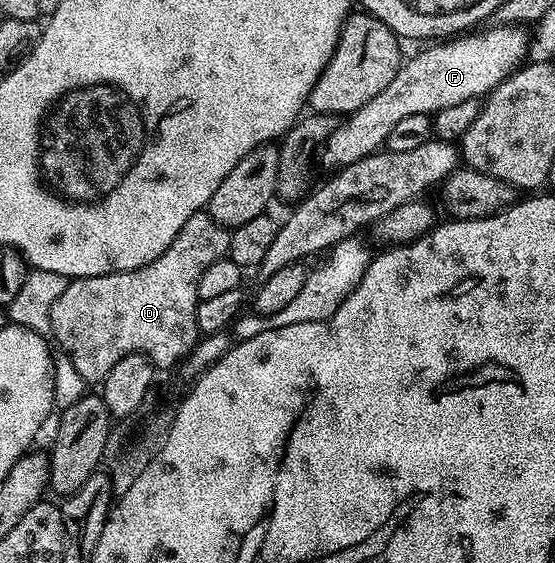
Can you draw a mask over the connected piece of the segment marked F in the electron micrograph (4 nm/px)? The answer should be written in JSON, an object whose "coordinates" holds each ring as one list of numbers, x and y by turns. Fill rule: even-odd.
{"coordinates":[[493,24,490,27,490,30,478,29,430,45,433,46,430,50,419,51,410,62,409,59,402,61,391,84,373,100,350,113,325,139,323,151,334,162,334,167,350,166,368,154,378,153,385,146,391,128,395,128,403,116,432,116,450,104,488,95,500,82,504,82,526,61,531,38,529,34,524,34,521,26]]}

